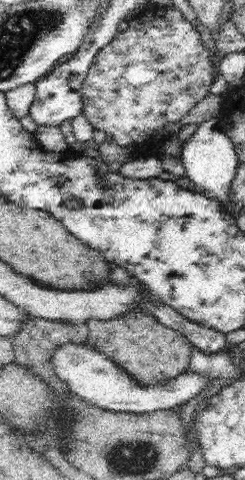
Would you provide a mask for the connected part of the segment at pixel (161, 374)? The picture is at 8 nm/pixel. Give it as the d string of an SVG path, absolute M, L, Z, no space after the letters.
M144 306L128 308L110 318L88 318L88 336L84 339L92 347L105 352L116 364L125 368L140 382L167 382L189 368L191 357L188 339L177 329L162 325Z

